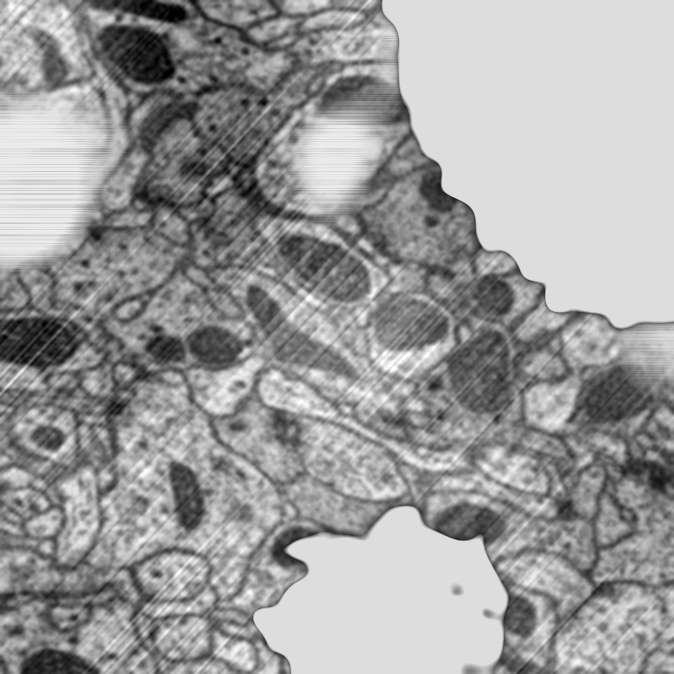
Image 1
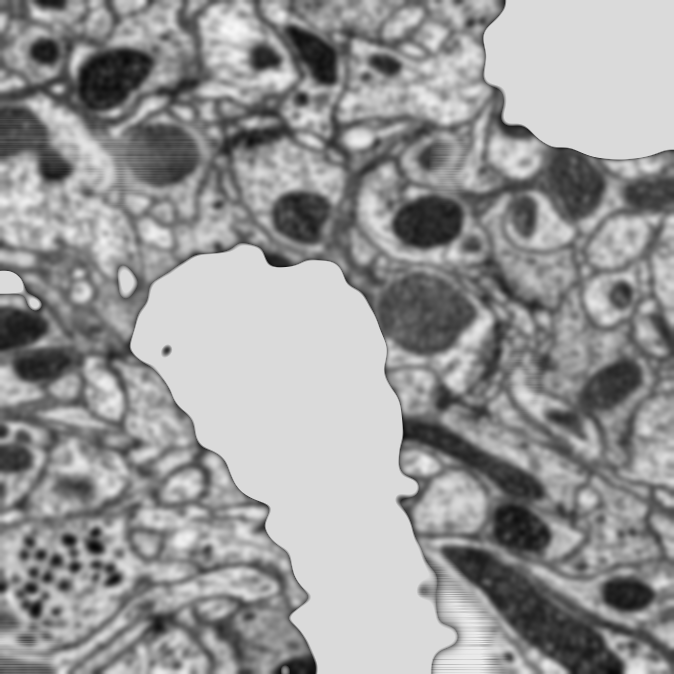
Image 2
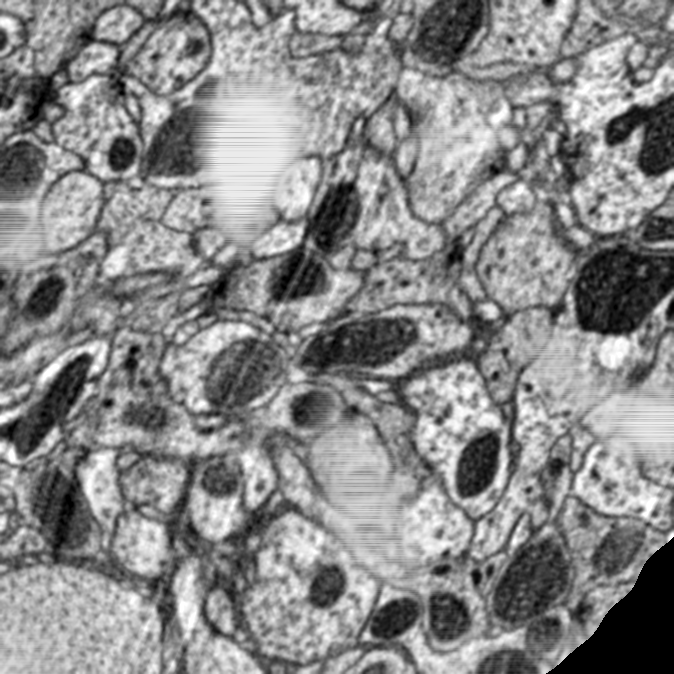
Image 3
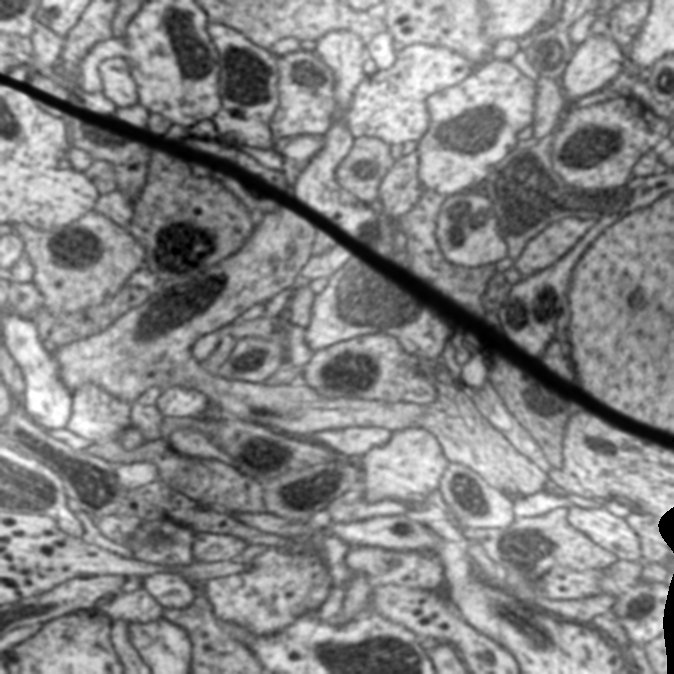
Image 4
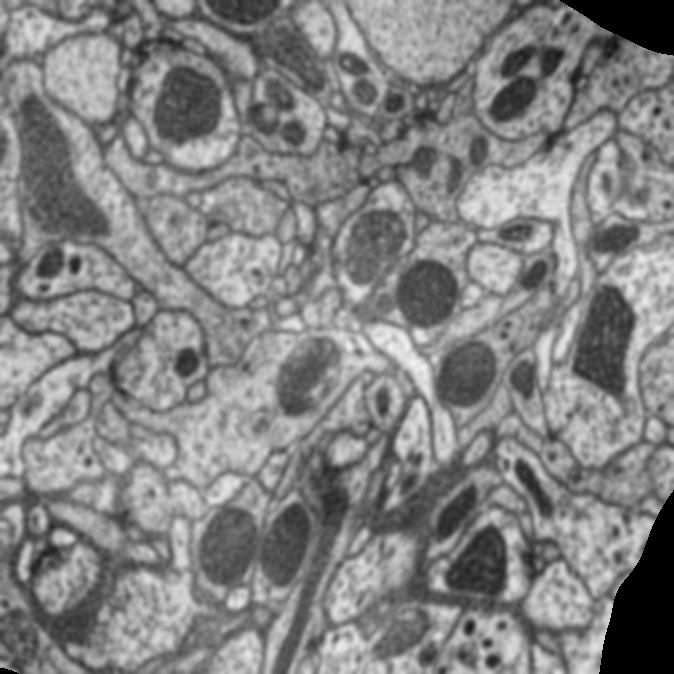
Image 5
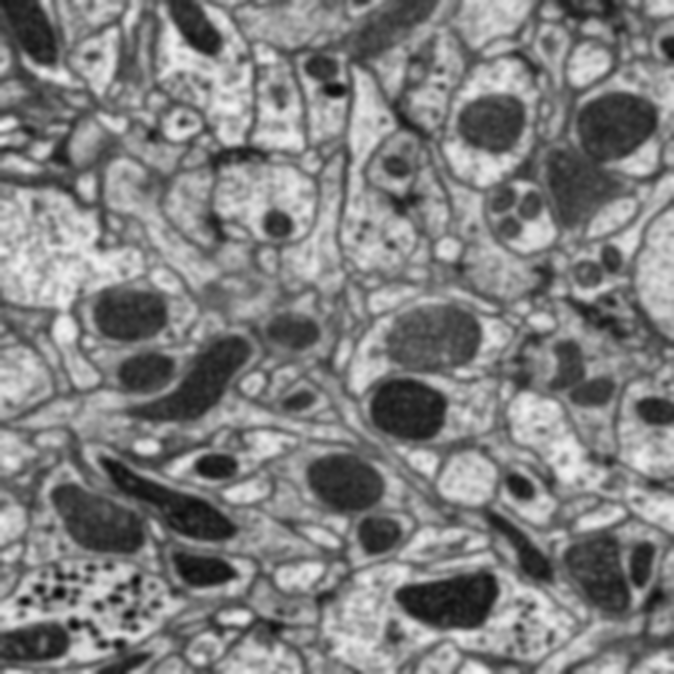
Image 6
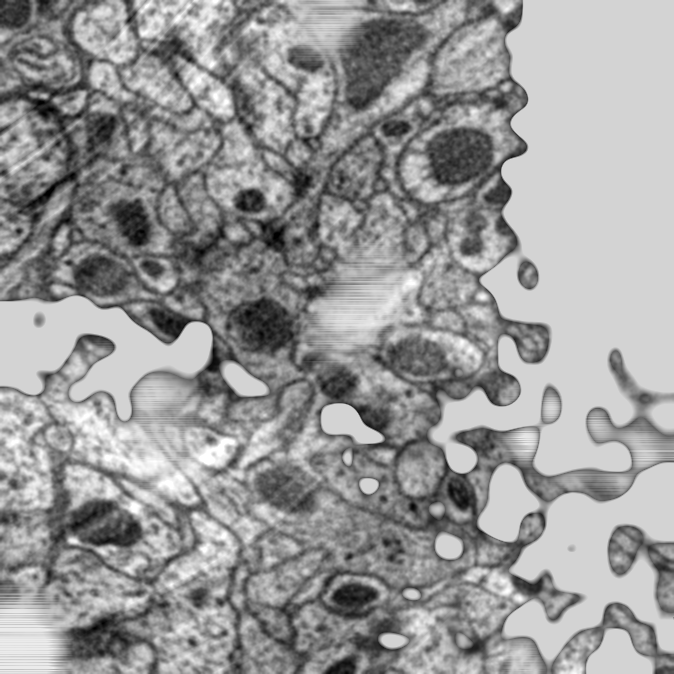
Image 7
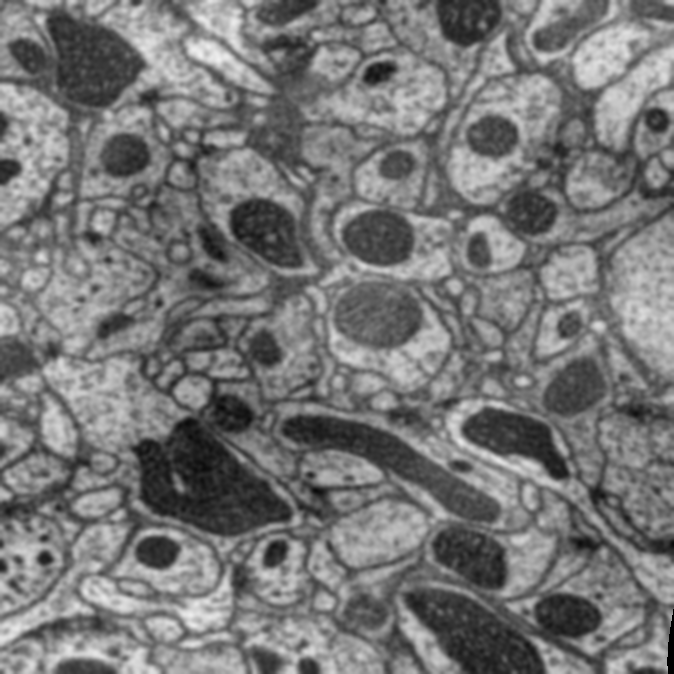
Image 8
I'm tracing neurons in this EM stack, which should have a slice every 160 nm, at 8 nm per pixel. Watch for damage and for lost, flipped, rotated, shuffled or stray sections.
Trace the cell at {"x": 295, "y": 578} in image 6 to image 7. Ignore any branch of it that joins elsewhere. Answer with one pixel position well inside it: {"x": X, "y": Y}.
{"x": 192, "y": 640}

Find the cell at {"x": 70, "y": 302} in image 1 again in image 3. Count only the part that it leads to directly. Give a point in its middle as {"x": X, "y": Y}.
{"x": 459, "y": 149}

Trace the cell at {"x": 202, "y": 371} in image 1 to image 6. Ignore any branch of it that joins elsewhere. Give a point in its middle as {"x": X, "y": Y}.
{"x": 207, "y": 468}

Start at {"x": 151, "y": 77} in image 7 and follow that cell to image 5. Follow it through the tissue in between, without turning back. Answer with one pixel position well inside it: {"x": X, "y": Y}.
{"x": 79, "y": 409}

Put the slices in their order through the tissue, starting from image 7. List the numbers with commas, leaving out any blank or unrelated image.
7, 5, 6, 4, 2, 8, 3, 1

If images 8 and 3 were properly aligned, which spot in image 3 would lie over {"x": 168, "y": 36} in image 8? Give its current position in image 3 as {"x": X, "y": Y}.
{"x": 598, "y": 364}

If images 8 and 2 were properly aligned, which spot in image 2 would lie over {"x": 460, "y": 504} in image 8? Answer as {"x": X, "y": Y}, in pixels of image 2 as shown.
{"x": 520, "y": 490}

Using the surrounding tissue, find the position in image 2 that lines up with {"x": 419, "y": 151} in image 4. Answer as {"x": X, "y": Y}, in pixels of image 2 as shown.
{"x": 472, "y": 139}

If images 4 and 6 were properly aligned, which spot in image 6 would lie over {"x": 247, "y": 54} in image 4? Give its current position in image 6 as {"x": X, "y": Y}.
{"x": 278, "y": 61}

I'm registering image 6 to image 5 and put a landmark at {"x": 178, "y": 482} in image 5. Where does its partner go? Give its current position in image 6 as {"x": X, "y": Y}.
{"x": 160, "y": 248}

